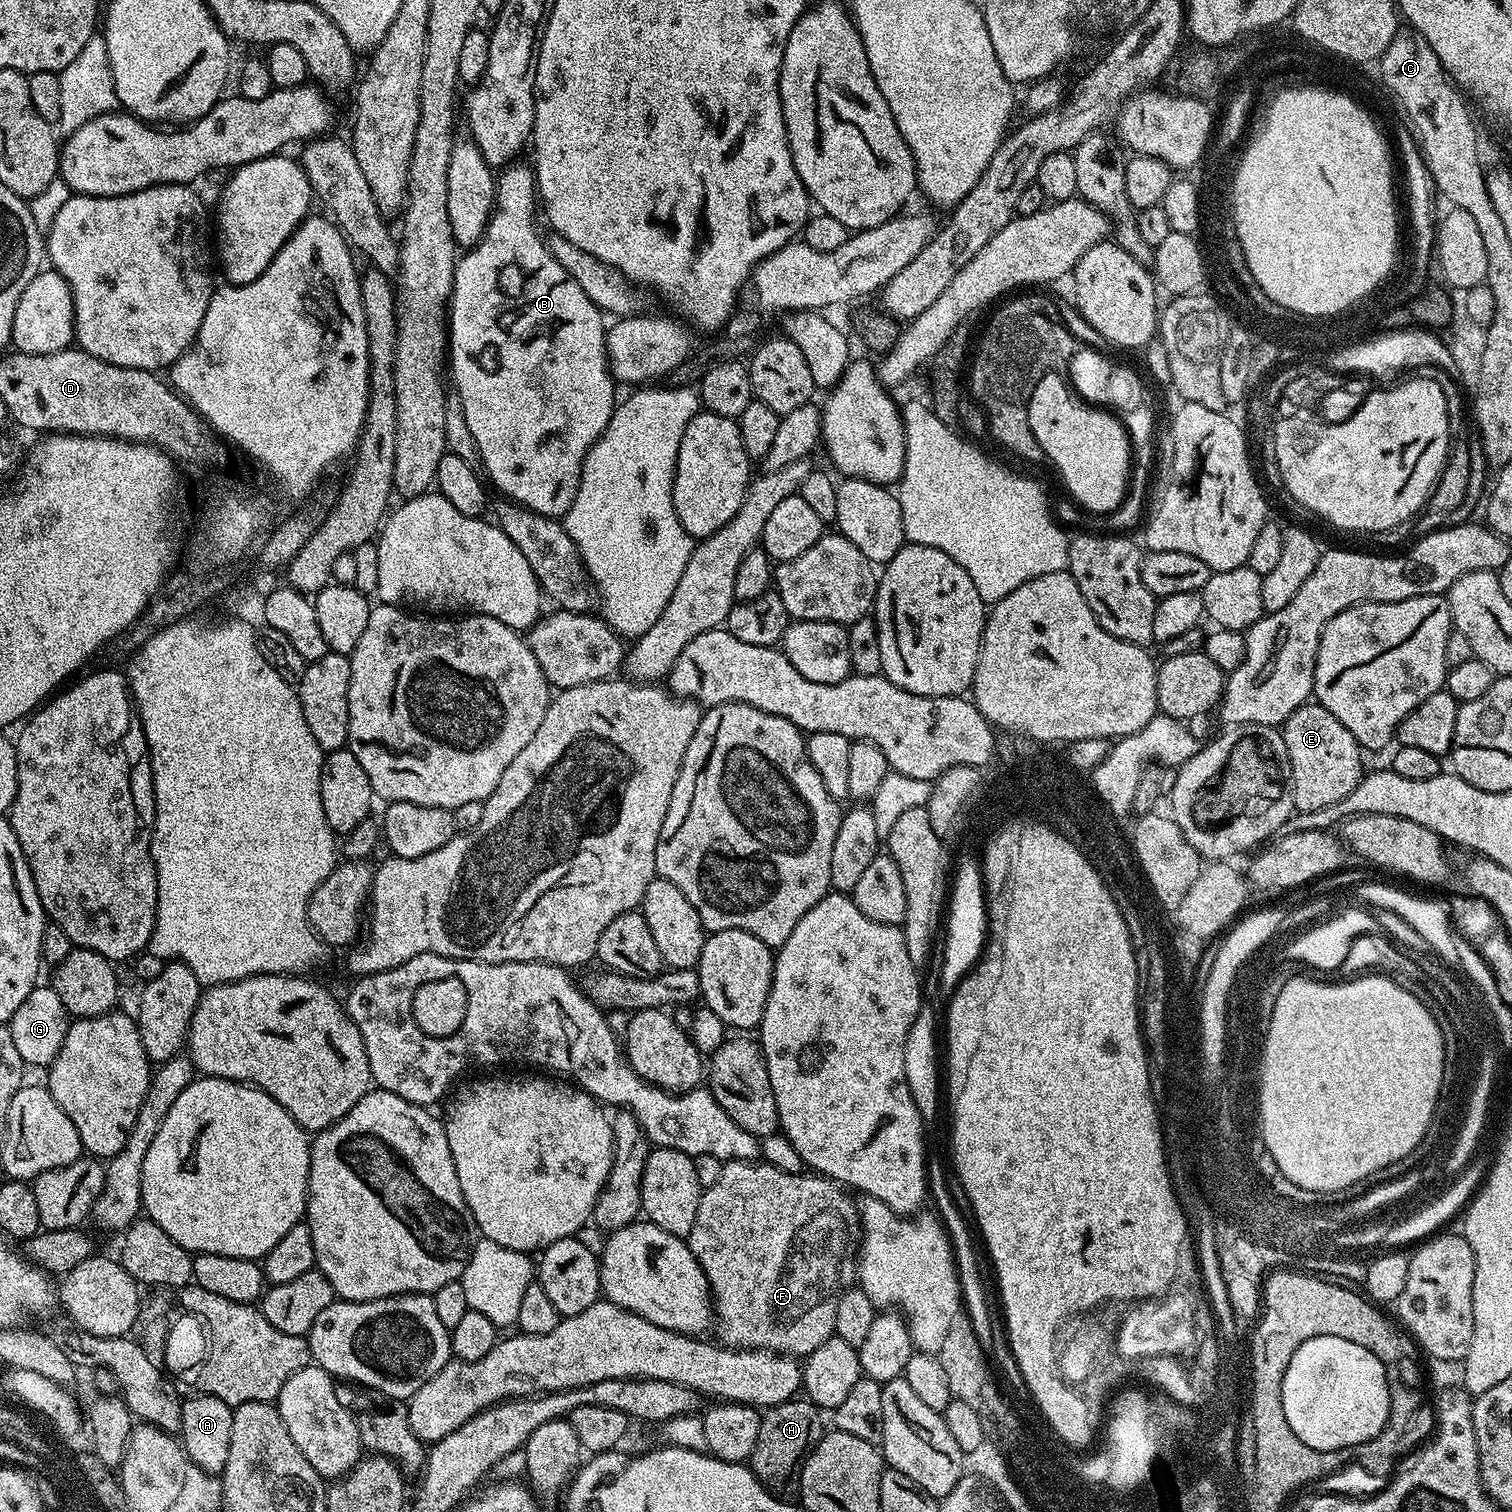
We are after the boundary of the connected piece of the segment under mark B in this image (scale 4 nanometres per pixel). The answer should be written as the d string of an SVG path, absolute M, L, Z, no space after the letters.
M513 162L496 176L496 207L492 214L492 221L484 231L484 236L476 247L469 248L456 261L454 286L450 307L446 313L448 330L448 350L450 357L450 380L454 383L454 391L459 394L462 410L466 414L466 426L470 426L470 434L474 434L474 442L478 446L478 454L484 463L487 479L492 479L491 487L500 491L499 495L514 504L521 504L531 512L543 516L562 518L570 510L574 498L578 494L578 486L582 478L582 466L589 450L598 442L598 438L606 430L610 418L614 414L618 403L616 396L617 381L612 379L612 372L608 368L608 341L606 339L605 313L582 291L582 286L574 282L562 268L558 258L552 255L545 237L540 237L536 229L536 204L538 208L538 189L536 187L536 173L521 162Z

